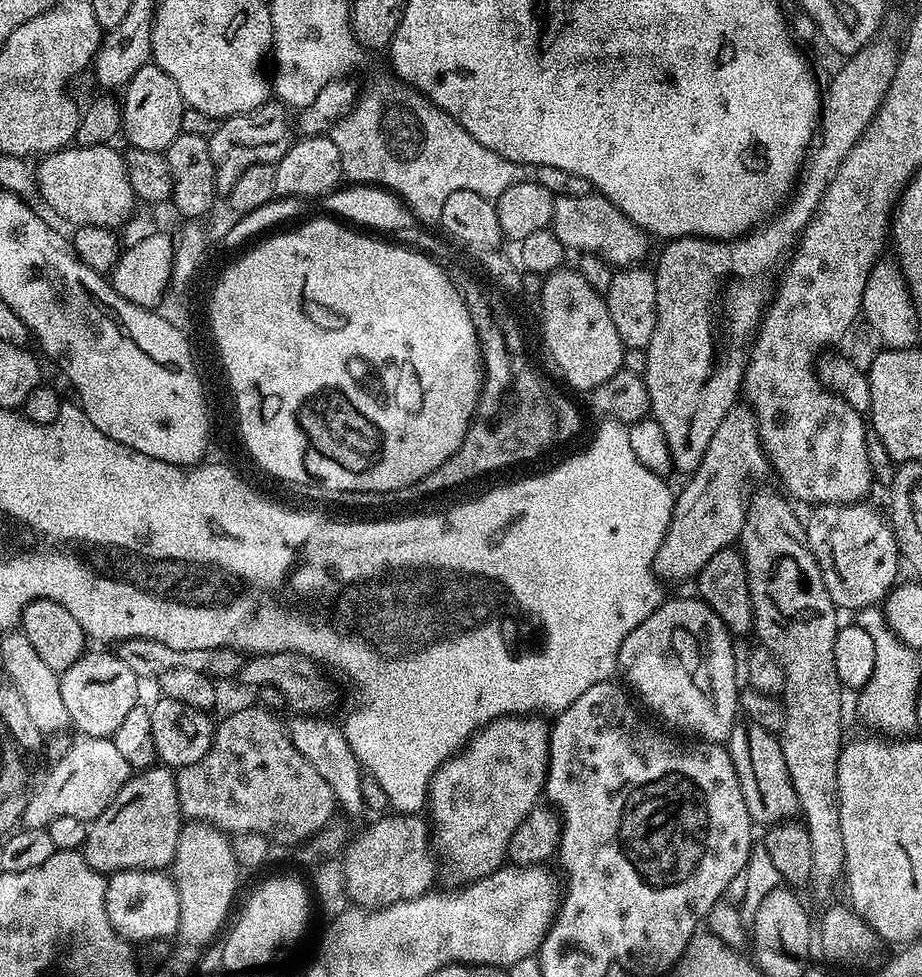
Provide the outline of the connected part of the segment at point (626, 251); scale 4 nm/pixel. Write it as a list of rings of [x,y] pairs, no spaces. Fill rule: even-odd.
[[[593,194],[590,196],[553,196],[554,212],[550,230],[558,238],[558,242],[564,244],[565,249],[576,251],[576,254],[587,254],[597,256],[611,264],[613,269],[631,268],[639,265],[640,260],[648,252],[650,237],[647,232],[642,231],[630,218],[626,218],[605,196]]]

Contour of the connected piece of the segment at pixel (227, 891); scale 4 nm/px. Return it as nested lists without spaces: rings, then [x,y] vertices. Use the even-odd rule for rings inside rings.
[[[181,823],[178,848],[174,850],[170,869],[172,881],[178,890],[179,939],[184,939],[188,944],[200,945],[217,939],[216,931],[220,927],[223,929],[229,919],[228,911],[236,896],[236,879],[240,874],[242,872],[236,863],[233,841],[225,833],[211,824]]]

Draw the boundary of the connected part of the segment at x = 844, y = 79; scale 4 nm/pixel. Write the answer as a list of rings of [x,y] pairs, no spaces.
[[[877,38],[861,52],[855,52],[843,61],[844,65],[833,74],[828,88],[826,84],[823,89],[818,135],[808,150],[804,166],[800,170],[800,178],[796,181],[790,199],[774,216],[735,240],[705,240],[698,236],[680,236],[663,245],[660,261],[654,264],[656,321],[654,334],[650,334],[646,349],[646,370],[643,377],[648,391],[651,419],[656,420],[658,426],[662,426],[662,434],[666,434],[666,446],[670,450],[672,466],[677,473],[680,471],[691,474],[700,465],[706,454],[706,446],[710,446],[710,438],[714,438],[714,430],[722,426],[722,418],[726,418],[728,411],[737,407],[750,345],[770,300],[768,279],[772,272],[779,273],[782,265],[789,259],[804,228],[818,210],[829,182],[842,166],[846,154],[850,154],[850,150],[882,106],[890,90],[890,82],[894,82],[897,59],[897,45],[895,48],[890,41]]]

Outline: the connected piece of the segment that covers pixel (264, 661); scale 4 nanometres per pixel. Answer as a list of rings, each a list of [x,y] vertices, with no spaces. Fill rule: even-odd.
[[[262,652],[249,655],[238,675],[239,682],[241,681],[251,690],[257,690],[262,686],[274,686],[282,694],[285,705],[288,708],[292,707],[296,714],[324,714],[328,707],[335,704],[336,688],[327,678],[329,679],[321,665],[297,652]]]

